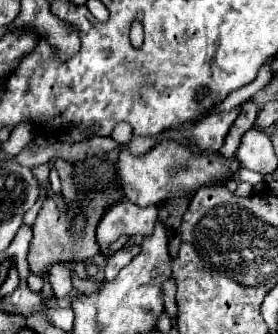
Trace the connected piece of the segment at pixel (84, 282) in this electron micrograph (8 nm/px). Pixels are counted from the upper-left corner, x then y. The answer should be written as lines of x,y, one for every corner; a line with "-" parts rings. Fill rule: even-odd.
72,272
72,280
74,280
74,288
84,292
84,294
92,294
92,292
96,292
100,288
98,282
88,280
88,278
80,278
80,276
76,276
76,272

